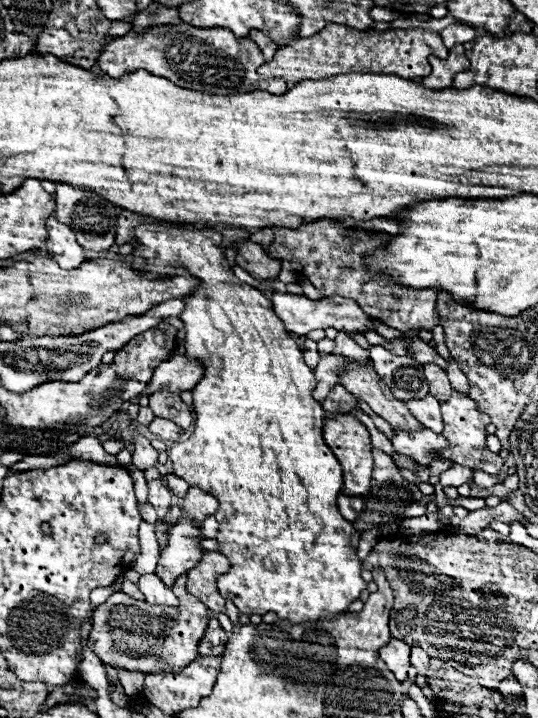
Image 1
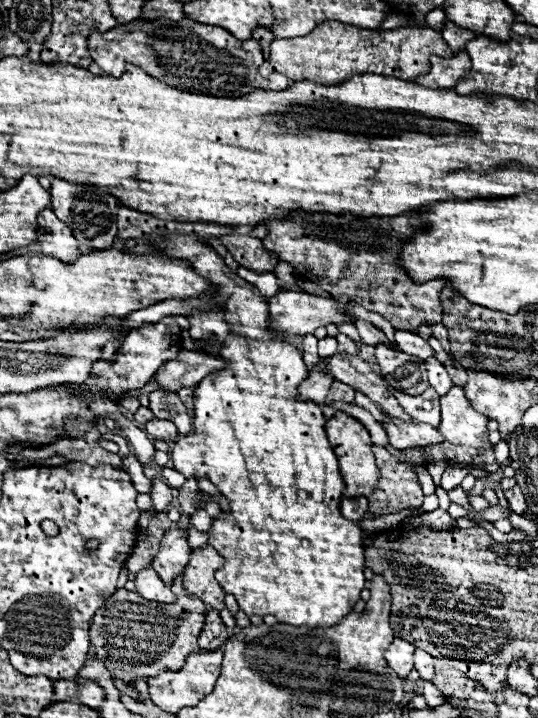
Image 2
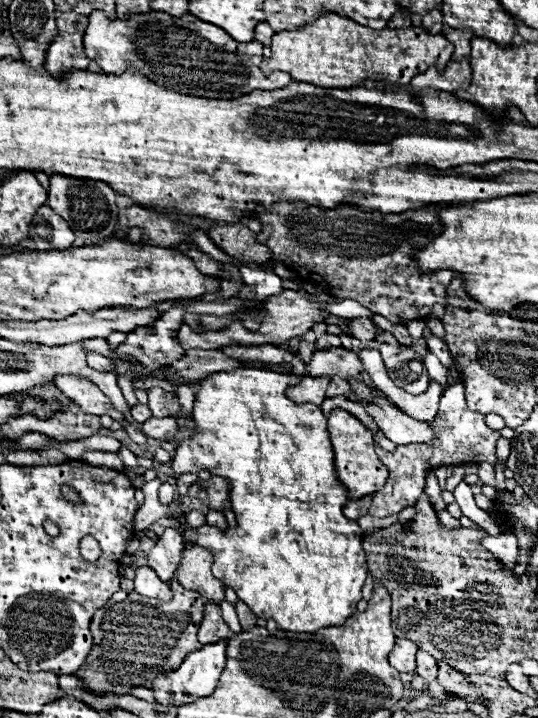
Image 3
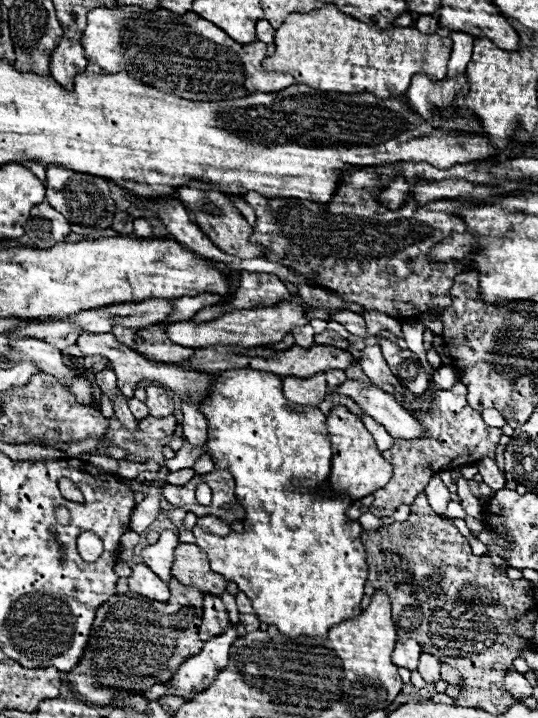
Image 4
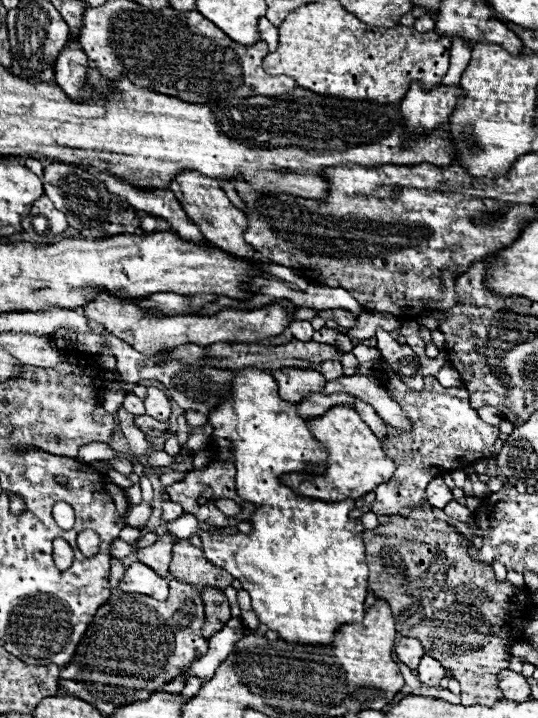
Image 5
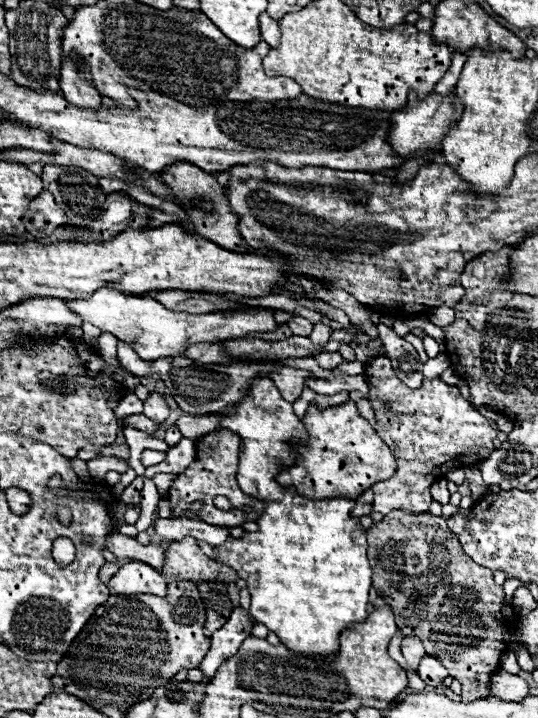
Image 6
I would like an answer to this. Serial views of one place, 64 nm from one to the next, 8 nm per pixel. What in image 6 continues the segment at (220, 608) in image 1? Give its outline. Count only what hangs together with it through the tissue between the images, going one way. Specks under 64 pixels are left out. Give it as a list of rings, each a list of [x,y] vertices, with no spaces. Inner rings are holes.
[[[186,536],[182,540],[176,540],[168,546],[162,574],[168,580],[192,580],[192,582],[204,582],[204,580],[220,580],[228,574],[228,566],[220,564],[212,558],[208,558],[196,538]]]

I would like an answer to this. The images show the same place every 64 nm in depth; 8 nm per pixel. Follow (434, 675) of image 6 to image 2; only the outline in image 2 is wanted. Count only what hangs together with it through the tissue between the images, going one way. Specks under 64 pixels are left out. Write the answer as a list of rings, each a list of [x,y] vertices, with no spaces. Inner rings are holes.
[[[420,648],[414,652],[414,668],[418,670],[420,678],[424,678],[424,680],[432,680],[434,678],[432,662],[434,662],[434,658],[428,652],[424,652]]]

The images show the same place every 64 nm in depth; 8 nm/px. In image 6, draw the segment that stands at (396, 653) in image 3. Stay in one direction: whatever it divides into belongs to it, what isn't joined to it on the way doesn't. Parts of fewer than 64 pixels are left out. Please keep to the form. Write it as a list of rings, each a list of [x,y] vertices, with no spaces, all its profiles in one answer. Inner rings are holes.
[[[406,636],[402,640],[402,654],[404,654],[410,670],[416,670],[418,664],[420,664],[420,660],[426,656],[424,646],[422,646],[420,638],[416,638],[416,636]]]

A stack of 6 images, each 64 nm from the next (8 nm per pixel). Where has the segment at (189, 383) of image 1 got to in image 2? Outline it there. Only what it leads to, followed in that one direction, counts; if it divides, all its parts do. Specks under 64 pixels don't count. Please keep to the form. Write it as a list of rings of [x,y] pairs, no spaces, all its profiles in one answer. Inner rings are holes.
[[[182,350],[174,360],[164,362],[154,378],[164,390],[178,392],[184,386],[194,388],[202,378],[220,368],[226,368],[220,356],[200,350]]]

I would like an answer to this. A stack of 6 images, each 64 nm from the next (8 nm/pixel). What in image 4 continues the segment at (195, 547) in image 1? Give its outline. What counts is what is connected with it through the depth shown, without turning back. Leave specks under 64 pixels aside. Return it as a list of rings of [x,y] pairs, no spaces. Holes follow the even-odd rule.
[[[166,530],[160,534],[160,540],[156,544],[150,544],[144,548],[144,564],[148,564],[148,568],[152,568],[152,572],[156,572],[162,580],[170,580],[172,578],[172,562],[174,562],[174,548],[178,546],[178,534],[174,534],[172,530]]]

